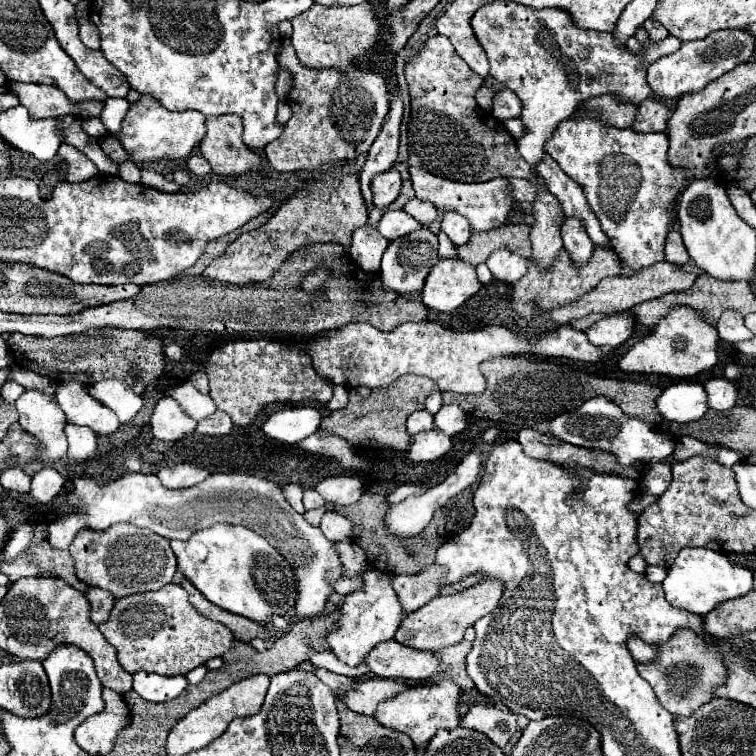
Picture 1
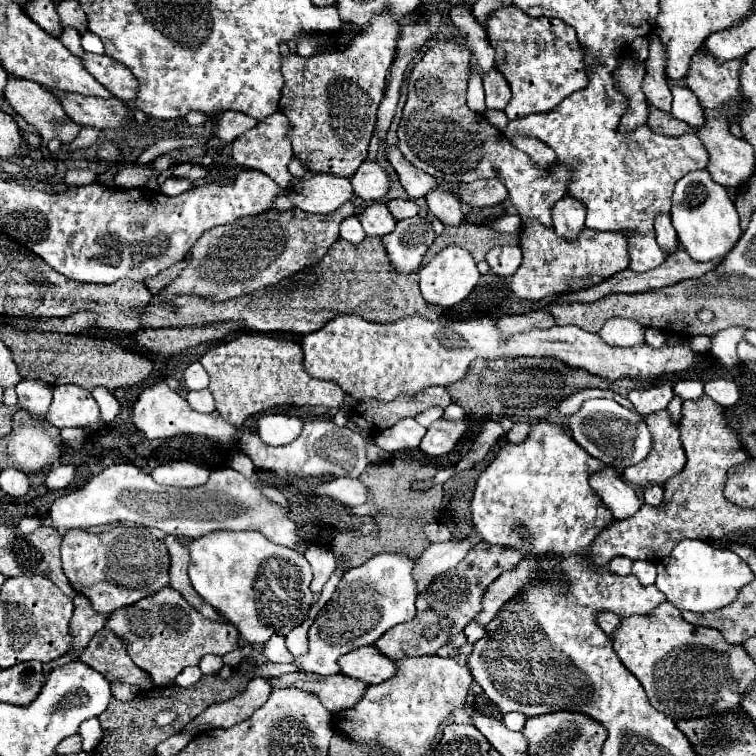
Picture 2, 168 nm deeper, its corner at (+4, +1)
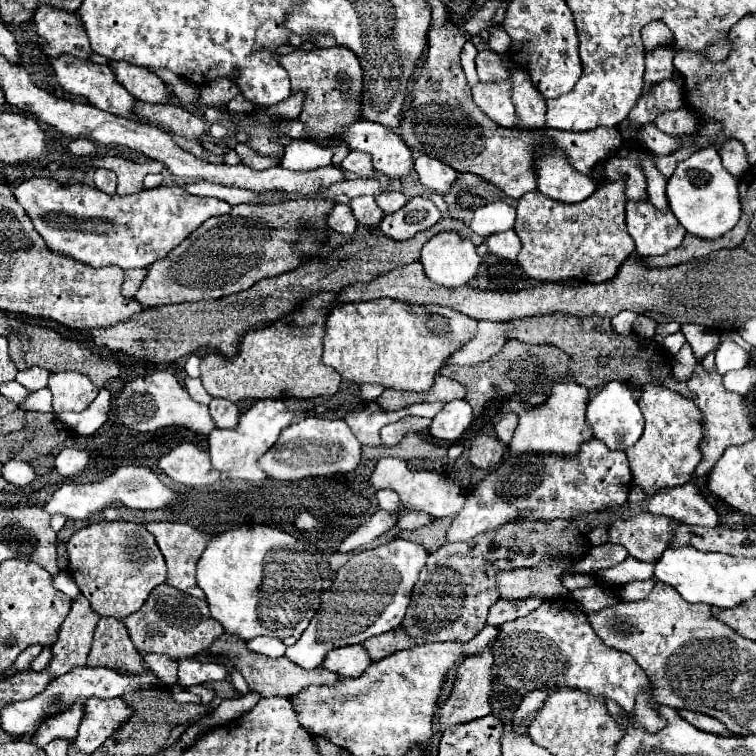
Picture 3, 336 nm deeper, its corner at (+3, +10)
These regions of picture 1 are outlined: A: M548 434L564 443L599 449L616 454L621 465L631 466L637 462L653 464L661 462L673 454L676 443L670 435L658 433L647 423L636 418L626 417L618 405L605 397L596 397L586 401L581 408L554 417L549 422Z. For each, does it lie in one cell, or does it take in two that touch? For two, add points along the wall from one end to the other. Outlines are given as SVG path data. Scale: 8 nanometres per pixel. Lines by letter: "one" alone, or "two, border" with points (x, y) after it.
A: one

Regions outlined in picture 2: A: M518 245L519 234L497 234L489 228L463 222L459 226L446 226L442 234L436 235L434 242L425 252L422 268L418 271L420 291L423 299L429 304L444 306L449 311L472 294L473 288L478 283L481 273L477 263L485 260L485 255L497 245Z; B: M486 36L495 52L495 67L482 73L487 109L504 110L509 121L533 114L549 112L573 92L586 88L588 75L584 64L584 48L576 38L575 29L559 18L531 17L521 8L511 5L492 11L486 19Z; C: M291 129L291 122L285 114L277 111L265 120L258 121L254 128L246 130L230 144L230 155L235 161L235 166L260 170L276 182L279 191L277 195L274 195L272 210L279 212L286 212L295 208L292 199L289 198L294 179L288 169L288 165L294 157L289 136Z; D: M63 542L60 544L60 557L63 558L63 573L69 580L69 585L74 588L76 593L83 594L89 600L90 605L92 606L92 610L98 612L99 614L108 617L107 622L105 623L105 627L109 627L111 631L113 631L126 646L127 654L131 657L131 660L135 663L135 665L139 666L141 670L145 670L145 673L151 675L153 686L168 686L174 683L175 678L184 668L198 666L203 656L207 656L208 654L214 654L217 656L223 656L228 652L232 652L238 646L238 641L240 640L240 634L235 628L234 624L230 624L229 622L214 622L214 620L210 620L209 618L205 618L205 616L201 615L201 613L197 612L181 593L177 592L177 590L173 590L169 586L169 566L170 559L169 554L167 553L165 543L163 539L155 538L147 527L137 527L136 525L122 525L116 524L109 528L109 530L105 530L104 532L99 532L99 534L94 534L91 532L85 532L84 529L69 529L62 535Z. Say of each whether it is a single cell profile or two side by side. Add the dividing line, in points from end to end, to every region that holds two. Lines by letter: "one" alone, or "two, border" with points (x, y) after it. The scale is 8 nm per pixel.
A: two, border (476, 263), (462, 247), (448, 245), (422, 265)
B: two, border (494, 68), (504, 77), (511, 91), (510, 100), (504, 111)
C: one
D: two, border (168, 585), (143, 597), (134, 604), (117, 609), (108, 617)

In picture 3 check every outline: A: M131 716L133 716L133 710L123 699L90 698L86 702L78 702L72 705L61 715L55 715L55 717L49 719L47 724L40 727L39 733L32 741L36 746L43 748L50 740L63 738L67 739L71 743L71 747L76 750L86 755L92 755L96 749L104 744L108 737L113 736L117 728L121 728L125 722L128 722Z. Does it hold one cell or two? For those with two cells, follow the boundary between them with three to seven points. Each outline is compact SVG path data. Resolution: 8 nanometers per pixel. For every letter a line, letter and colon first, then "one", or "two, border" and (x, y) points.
A: two, border (83, 702), (84, 714), (71, 743)

